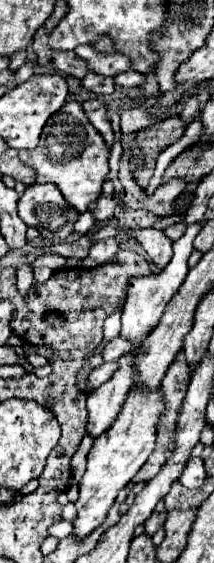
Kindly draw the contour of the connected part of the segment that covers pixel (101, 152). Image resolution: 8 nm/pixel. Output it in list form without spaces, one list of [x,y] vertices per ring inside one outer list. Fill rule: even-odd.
[[[66,102],[42,130],[40,144],[34,150],[22,150],[20,160],[36,170],[36,182],[54,182],[64,194],[66,202],[78,212],[86,212],[88,204],[98,200],[102,194],[102,184],[108,174],[110,148],[98,130],[86,118],[78,102]]]

